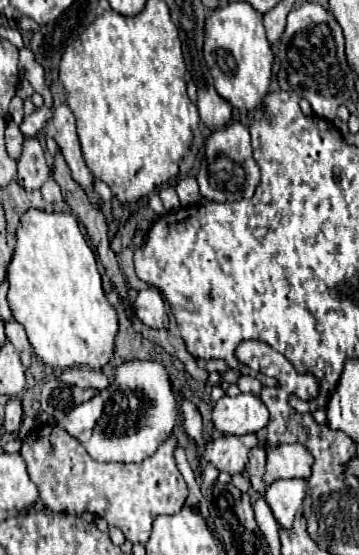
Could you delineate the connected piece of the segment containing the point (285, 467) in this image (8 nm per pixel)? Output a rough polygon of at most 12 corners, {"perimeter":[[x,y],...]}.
{"perimeter":[[300,443],[266,447],[264,483],[310,477],[312,453]]}

